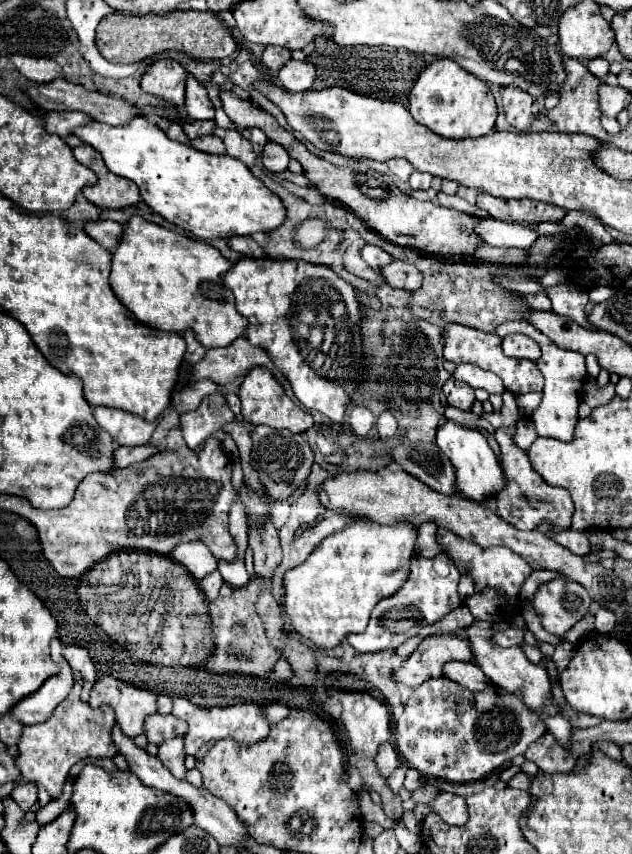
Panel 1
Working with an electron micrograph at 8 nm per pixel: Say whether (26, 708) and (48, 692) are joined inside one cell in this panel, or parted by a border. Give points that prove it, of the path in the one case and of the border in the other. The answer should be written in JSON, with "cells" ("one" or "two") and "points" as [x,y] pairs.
{"cells":"one","points":[[37,704]]}

